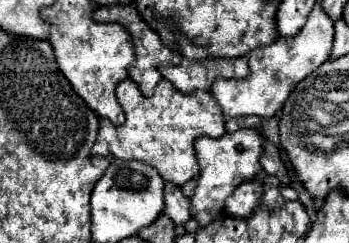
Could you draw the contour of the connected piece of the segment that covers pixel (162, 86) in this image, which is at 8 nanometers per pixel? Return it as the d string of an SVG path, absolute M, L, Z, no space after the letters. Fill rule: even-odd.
M125 79L117 85L117 101L123 105L125 123L113 125L107 119L101 121L97 141L91 149L93 155L107 157L109 153L123 161L143 161L159 171L165 181L183 185L189 179L199 177L199 163L195 153L195 139L201 135L221 137L225 133L225 117L215 97L207 91L185 95L177 91L169 81L161 79L155 93L145 97L133 79Z

